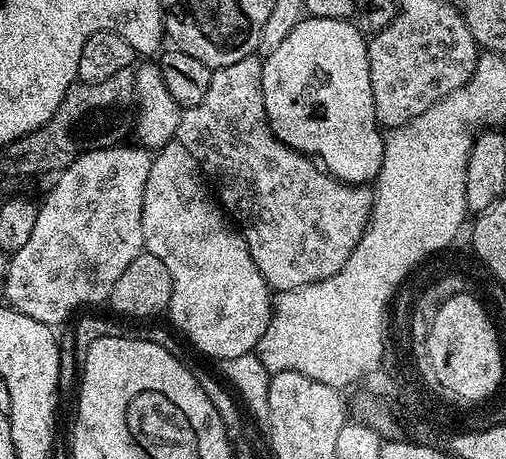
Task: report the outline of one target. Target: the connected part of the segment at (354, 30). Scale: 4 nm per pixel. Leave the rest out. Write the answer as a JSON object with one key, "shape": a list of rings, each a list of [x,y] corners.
{"shape":[[[305,16],[295,26],[295,30],[291,30],[291,34],[287,34],[287,38],[283,38],[283,42],[279,42],[279,46],[275,47],[275,50],[271,51],[269,56],[261,60],[261,89],[263,90],[265,113],[269,119],[271,130],[287,147],[293,148],[297,152],[303,152],[310,158],[316,158],[321,167],[330,176],[334,176],[336,180],[342,180],[345,184],[368,185],[370,182],[376,181],[379,170],[381,169],[381,163],[383,162],[385,142],[382,129],[377,123],[375,98],[371,94],[369,45],[366,37],[353,22],[349,20],[336,20],[335,18],[311,18],[310,16]]]}

